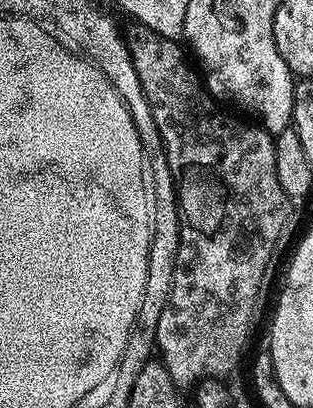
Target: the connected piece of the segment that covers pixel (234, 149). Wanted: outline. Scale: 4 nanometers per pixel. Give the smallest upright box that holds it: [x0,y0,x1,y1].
[123,23,291,387]

